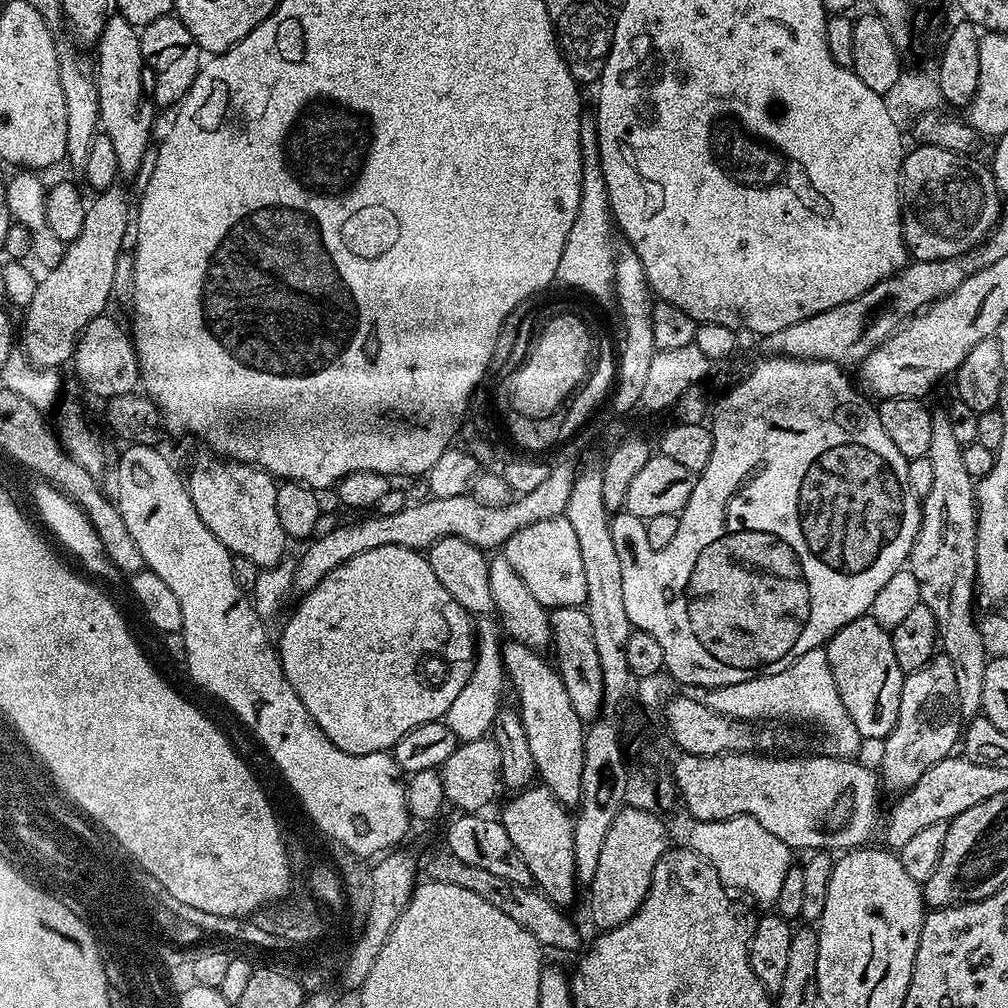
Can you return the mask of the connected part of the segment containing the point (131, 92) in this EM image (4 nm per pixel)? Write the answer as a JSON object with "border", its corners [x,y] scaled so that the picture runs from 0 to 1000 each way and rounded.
{"border":[[[118,14],[108,15],[101,34],[95,39],[93,51],[98,126],[105,133],[105,137],[109,137],[113,153],[117,156],[119,175],[135,175],[143,163],[143,158],[145,163],[149,155],[147,142],[151,139],[153,110],[153,104],[145,94],[145,68],[139,49],[139,33],[132,24],[125,22],[125,18]]]}

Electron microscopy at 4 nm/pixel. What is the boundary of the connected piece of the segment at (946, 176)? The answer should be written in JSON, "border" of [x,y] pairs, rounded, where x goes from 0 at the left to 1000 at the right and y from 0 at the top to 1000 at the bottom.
{"border":[[[914,143],[906,148],[898,154],[895,172],[897,242],[901,245],[902,255],[911,259],[957,254],[962,247],[975,240],[992,217],[994,199],[983,166],[979,162],[971,163],[964,155],[951,155],[949,151],[935,149],[931,145]]]}

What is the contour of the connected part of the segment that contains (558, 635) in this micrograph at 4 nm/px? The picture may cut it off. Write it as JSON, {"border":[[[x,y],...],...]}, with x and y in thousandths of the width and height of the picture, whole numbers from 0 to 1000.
{"border":[[[558,601],[549,603],[545,613],[548,626],[547,646],[552,646],[550,662],[556,668],[558,681],[565,688],[569,708],[580,716],[586,716],[596,709],[599,678],[597,660],[593,658],[593,644],[589,641],[589,624],[585,621],[585,609],[578,601]]]}

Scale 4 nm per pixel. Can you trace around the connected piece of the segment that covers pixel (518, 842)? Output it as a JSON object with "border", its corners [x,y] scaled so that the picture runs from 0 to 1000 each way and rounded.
{"border":[[[539,780],[517,782],[500,798],[494,807],[496,818],[506,827],[510,843],[522,855],[529,876],[544,893],[562,901],[567,896],[573,882],[569,863],[569,810],[566,805]]]}

